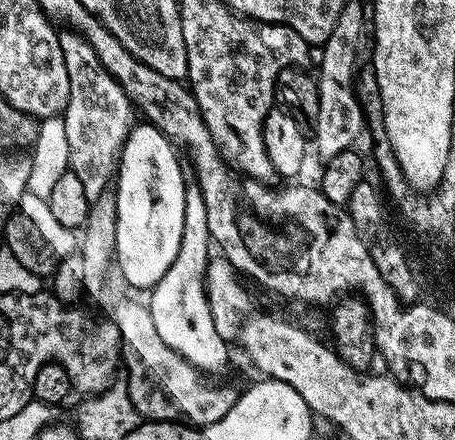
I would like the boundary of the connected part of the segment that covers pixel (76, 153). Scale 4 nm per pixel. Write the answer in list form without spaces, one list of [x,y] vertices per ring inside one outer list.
[[[65,29],[59,33],[59,37],[71,84],[70,96],[62,116],[67,134],[69,168],[82,182],[89,201],[93,203],[106,194],[114,182],[120,151],[135,123],[135,109],[128,92],[102,65],[86,36]]]

